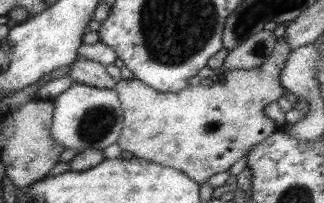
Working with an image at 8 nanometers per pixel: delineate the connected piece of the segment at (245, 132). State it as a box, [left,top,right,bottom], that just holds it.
[114,36,290,184]

